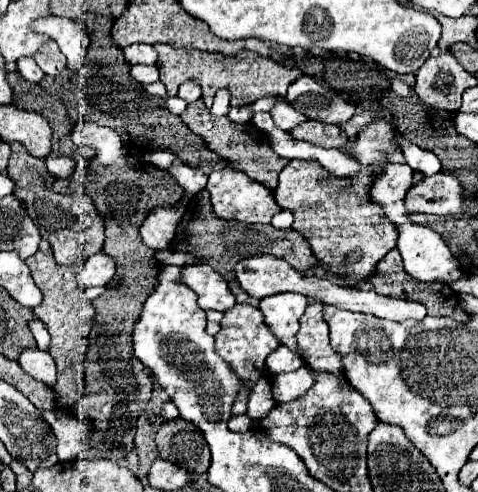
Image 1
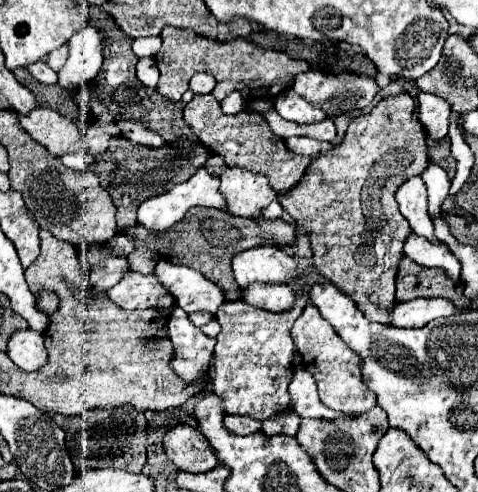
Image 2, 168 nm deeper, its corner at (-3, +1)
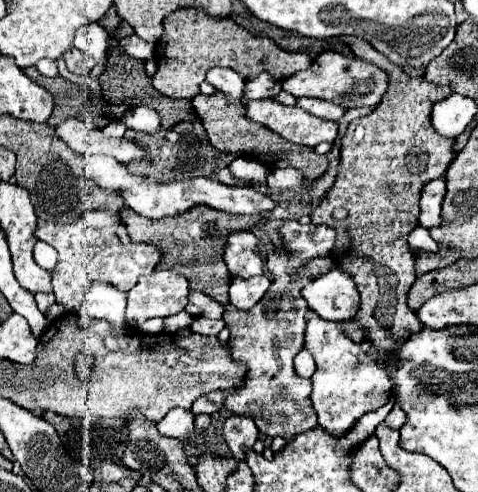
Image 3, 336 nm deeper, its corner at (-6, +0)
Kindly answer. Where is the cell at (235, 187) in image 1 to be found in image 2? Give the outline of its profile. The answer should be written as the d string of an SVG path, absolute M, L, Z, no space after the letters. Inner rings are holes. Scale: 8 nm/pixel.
M226 168L220 174L220 192L228 202L226 210L244 218L258 218L276 200L276 190L272 190L268 178L244 168Z

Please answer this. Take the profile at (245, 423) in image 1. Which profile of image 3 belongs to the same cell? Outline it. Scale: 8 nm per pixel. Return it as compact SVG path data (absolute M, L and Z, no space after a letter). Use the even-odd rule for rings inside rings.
M231 415L223 423L223 439L227 441L235 459L243 459L243 451L251 449L253 443L259 439L259 429L251 417Z

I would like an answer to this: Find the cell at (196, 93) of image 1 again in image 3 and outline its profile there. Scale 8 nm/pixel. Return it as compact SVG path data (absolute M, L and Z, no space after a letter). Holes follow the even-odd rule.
M215 67L207 73L207 83L211 83L217 91L221 91L229 101L241 101L243 99L243 87L245 81L231 69Z

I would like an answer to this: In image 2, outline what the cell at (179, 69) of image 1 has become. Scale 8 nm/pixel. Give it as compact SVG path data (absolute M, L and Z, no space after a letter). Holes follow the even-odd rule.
M166 26L160 38L162 48L156 56L160 82L156 86L156 92L172 102L178 102L182 98L182 92L188 90L190 78L198 72L208 72L216 78L216 88L212 94L218 100L226 98L226 94L230 94L232 90L240 90L246 100L272 100L292 86L296 74L306 72L310 68L304 60L294 60L284 52L256 46L244 38L216 42L212 38L196 34L194 30L180 30L174 26Z

